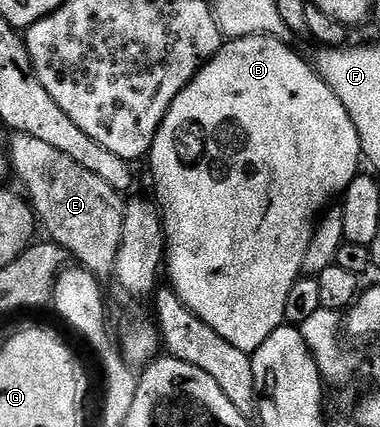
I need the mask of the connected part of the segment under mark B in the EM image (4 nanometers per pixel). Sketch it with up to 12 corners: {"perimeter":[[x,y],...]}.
{"perimeter":[[283,39],[228,40],[152,144],[177,296],[255,354],[361,171]]}

